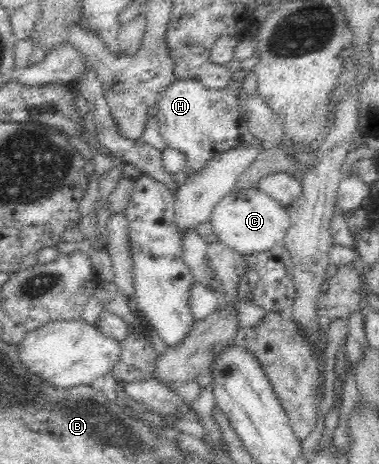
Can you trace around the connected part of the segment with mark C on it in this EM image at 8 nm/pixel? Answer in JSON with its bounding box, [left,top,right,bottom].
[208,187,290,256]

